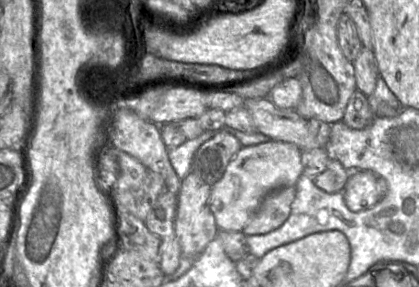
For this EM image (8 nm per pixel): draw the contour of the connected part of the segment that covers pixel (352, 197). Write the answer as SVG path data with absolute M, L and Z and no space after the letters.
M351 171L342 190L344 202L352 212L370 209L378 203L377 175L371 171Z

